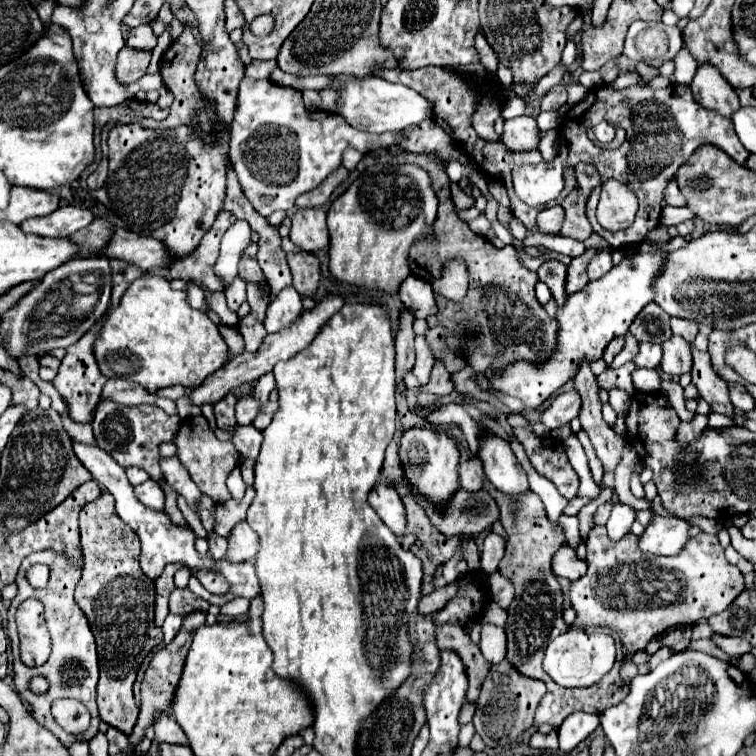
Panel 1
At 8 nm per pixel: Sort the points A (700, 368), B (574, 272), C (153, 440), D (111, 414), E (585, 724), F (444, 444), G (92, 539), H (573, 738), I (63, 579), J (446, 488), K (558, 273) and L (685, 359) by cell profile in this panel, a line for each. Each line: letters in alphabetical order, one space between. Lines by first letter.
A
B
C D
E H
F J
G
I
K
L

